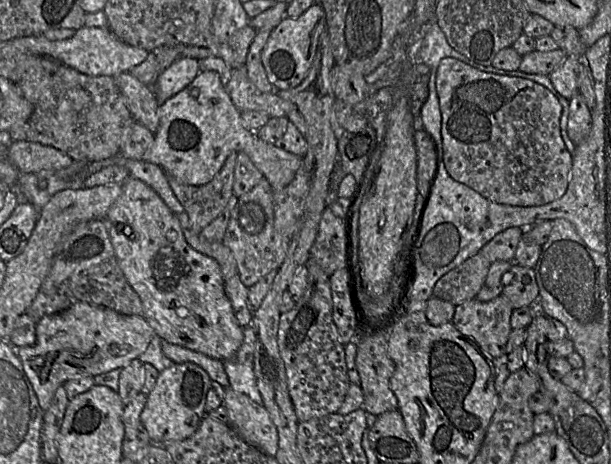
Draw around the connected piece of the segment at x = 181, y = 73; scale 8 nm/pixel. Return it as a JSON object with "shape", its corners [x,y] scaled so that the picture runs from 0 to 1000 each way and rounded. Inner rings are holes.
{"shape":[[[304,121],[293,125],[282,140],[265,151],[255,172],[254,183],[247,185],[260,226],[303,192],[311,179],[316,177],[327,155],[329,149],[326,129]]]}

